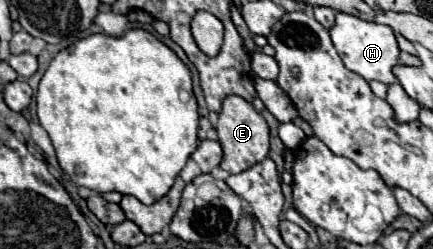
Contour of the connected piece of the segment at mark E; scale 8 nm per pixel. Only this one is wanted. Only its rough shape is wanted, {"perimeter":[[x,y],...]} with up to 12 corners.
{"perimeter":[[228,96],[216,124],[220,168],[238,174],[270,150],[268,124]]}

